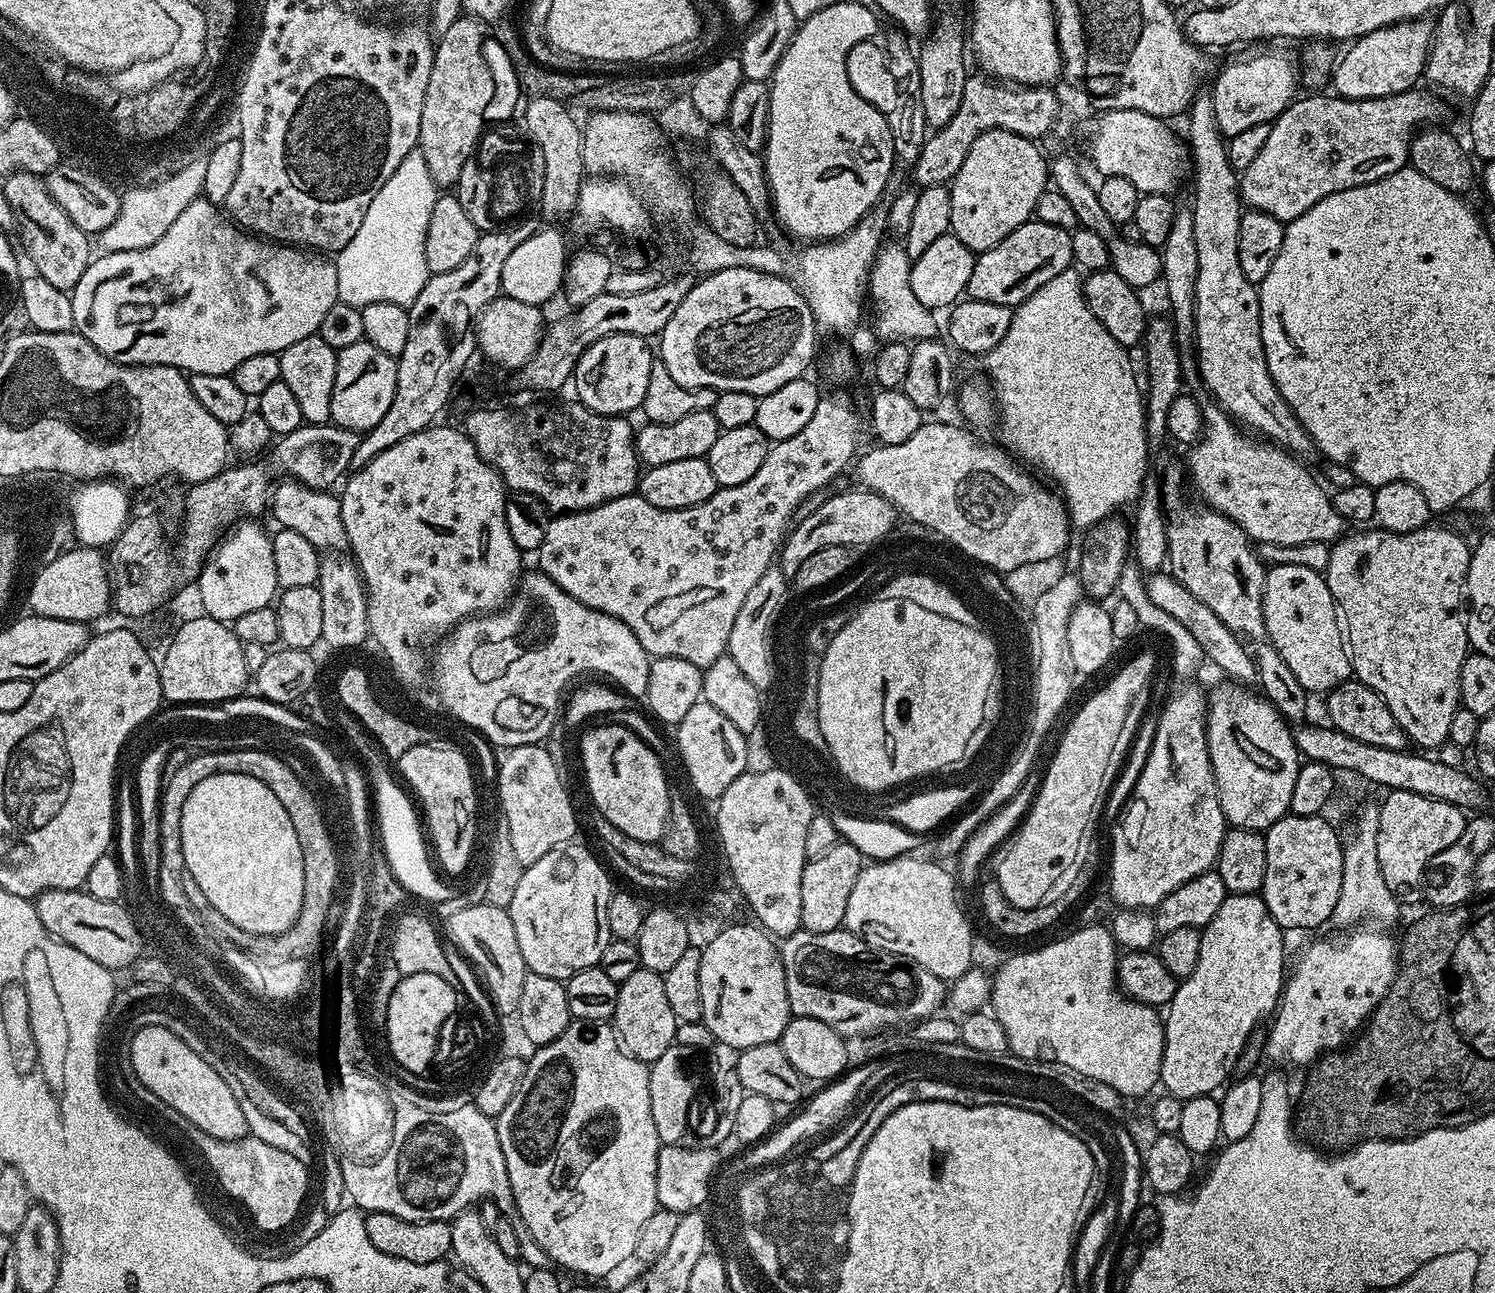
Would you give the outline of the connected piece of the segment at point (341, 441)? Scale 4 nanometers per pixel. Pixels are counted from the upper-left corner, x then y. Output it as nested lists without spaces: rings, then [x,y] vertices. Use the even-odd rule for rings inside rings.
[[[305,422],[298,430],[290,430],[290,434],[279,437],[271,445],[272,468],[276,472],[284,472],[280,474],[297,480],[308,488],[331,489],[333,487],[331,484],[339,485],[342,477],[349,471],[350,458],[354,458],[354,450],[360,437],[361,433],[339,428],[337,424],[331,422],[326,424]]]

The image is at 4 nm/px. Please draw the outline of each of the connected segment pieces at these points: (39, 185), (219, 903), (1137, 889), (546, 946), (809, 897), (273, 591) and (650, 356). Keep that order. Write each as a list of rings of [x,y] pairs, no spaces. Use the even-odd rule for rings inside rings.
[[[15,172],[12,176],[3,177],[2,189],[15,216],[15,227],[20,230],[24,239],[24,248],[32,259],[35,275],[41,276],[56,286],[58,290],[71,293],[78,286],[78,278],[86,274],[88,265],[93,259],[94,251],[88,245],[89,233],[78,230],[74,222],[54,202],[48,193],[48,185],[35,172]]]
[[[214,774],[210,778],[202,778],[194,790],[186,798],[186,802],[178,808],[181,814],[181,850],[187,875],[198,882],[199,889],[210,900],[210,905],[218,913],[227,918],[235,927],[252,932],[255,936],[281,936],[288,932],[290,926],[298,918],[301,910],[302,894],[304,893],[304,871],[302,870],[302,846],[298,846],[298,834],[294,831],[294,822],[290,822],[290,814],[282,807],[282,802],[274,798],[270,786],[262,786],[258,778],[250,778],[246,774]]]
[[[1192,684],[1178,689],[1176,693],[1174,692],[1164,700],[1162,707],[1159,709],[1157,733],[1154,734],[1153,745],[1150,746],[1150,754],[1149,758],[1146,759],[1146,766],[1143,767],[1142,774],[1139,774],[1137,785],[1133,788],[1131,799],[1128,800],[1126,807],[1123,809],[1122,815],[1124,817],[1112,828],[1112,865],[1108,868],[1109,886],[1107,885],[1107,887],[1110,889],[1113,901],[1120,908],[1155,909],[1156,905],[1162,902],[1162,898],[1166,898],[1166,894],[1178,890],[1178,886],[1182,886],[1186,882],[1198,878],[1204,872],[1213,871],[1216,859],[1220,853],[1220,847],[1222,846],[1222,838],[1226,831],[1226,821],[1222,814],[1218,786],[1216,785],[1214,770],[1212,769],[1210,754],[1208,753],[1208,739],[1206,738],[1208,700],[1206,699],[1206,692],[1203,692],[1200,688],[1195,688]]]
[[[580,842],[564,844],[560,848],[550,850],[550,854],[545,854],[543,858],[538,858],[538,862],[527,865],[522,874],[522,882],[518,882],[518,890],[514,890],[514,902],[510,902],[507,908],[510,918],[514,922],[514,934],[518,934],[518,950],[522,950],[522,958],[529,972],[534,974],[546,975],[548,978],[567,982],[574,974],[578,974],[578,970],[586,970],[587,968],[595,968],[599,965],[602,954],[606,950],[608,941],[612,939],[610,934],[610,926],[606,922],[606,906],[610,902],[614,885],[608,881],[608,872],[600,865],[600,860],[588,848],[583,848]]]
[[[837,842],[830,846],[822,858],[814,858],[805,864],[802,870],[802,922],[801,929],[814,934],[835,932],[843,925],[846,918],[846,906],[850,902],[850,893],[858,874],[865,867],[866,856],[859,852],[857,846],[847,842]]]
[[[256,522],[237,523],[208,555],[207,560],[204,561],[204,567],[200,570],[198,581],[202,590],[205,614],[215,620],[234,622],[242,618],[242,614],[250,614],[250,610],[262,610],[269,607],[278,596],[271,535],[267,531],[264,533]]]
[[[610,334],[606,338],[598,338],[578,358],[572,371],[571,387],[576,387],[575,399],[590,410],[603,416],[627,417],[628,412],[643,409],[646,398],[646,385],[650,382],[650,370],[654,363],[654,348],[647,339],[634,334]]]

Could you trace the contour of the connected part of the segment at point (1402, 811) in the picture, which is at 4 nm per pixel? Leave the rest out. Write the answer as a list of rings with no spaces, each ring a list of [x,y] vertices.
[[[1406,790],[1389,791],[1385,796],[1388,797],[1378,804],[1378,866],[1382,866],[1386,886],[1390,886],[1395,896],[1404,898],[1411,884],[1419,885],[1423,881],[1434,854],[1442,854],[1446,846],[1454,846],[1462,838],[1466,812],[1456,804]]]

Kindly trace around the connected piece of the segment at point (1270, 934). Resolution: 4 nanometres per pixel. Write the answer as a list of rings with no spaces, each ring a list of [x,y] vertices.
[[[1230,894],[1222,906],[1218,906],[1218,914],[1214,914],[1214,918],[1210,918],[1201,931],[1202,951],[1198,953],[1198,966],[1194,966],[1194,974],[1177,983],[1174,998],[1166,1005],[1160,1084],[1167,1095],[1183,1101],[1211,1096],[1217,1091],[1216,1087],[1219,1089],[1229,1079],[1227,1076],[1231,1074],[1232,1067],[1235,1069],[1239,1065],[1245,1046],[1253,1039],[1255,1032],[1252,1031],[1264,1019],[1267,1021],[1279,1005],[1286,979],[1284,936],[1285,929],[1274,922],[1263,895]]]

